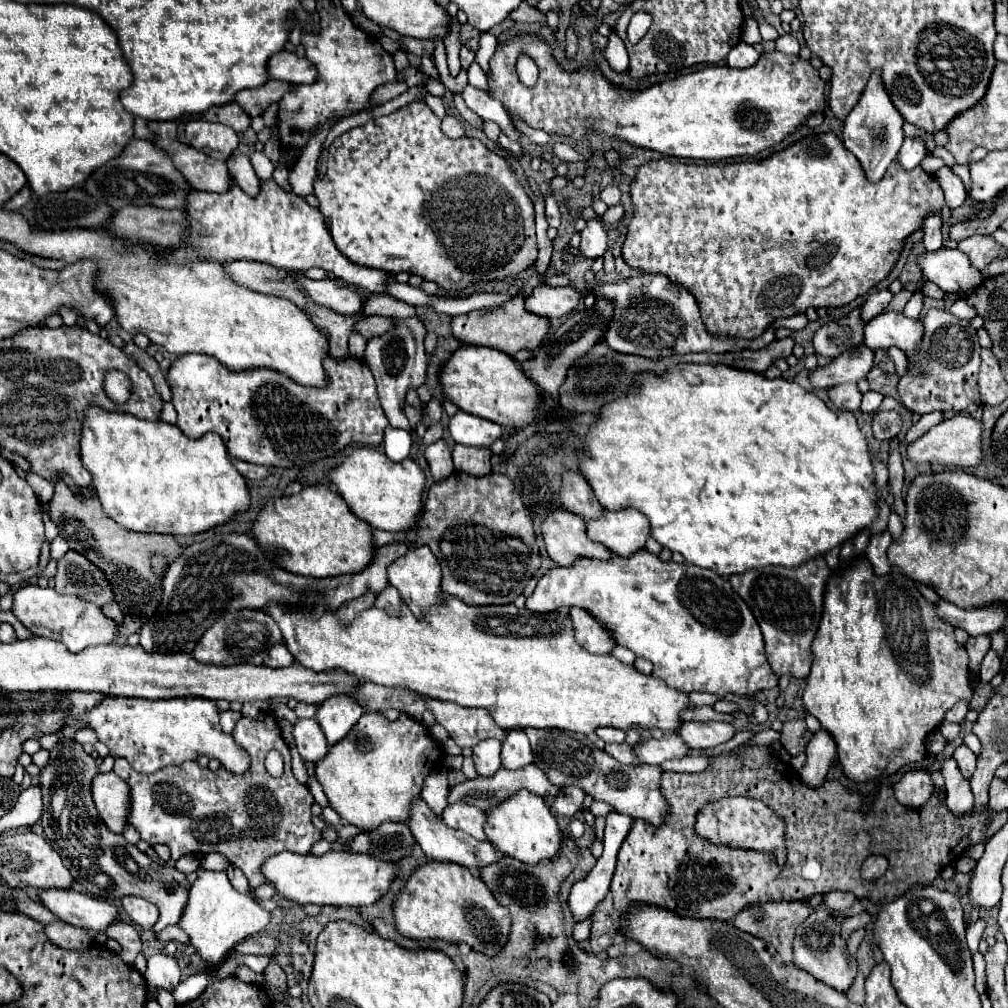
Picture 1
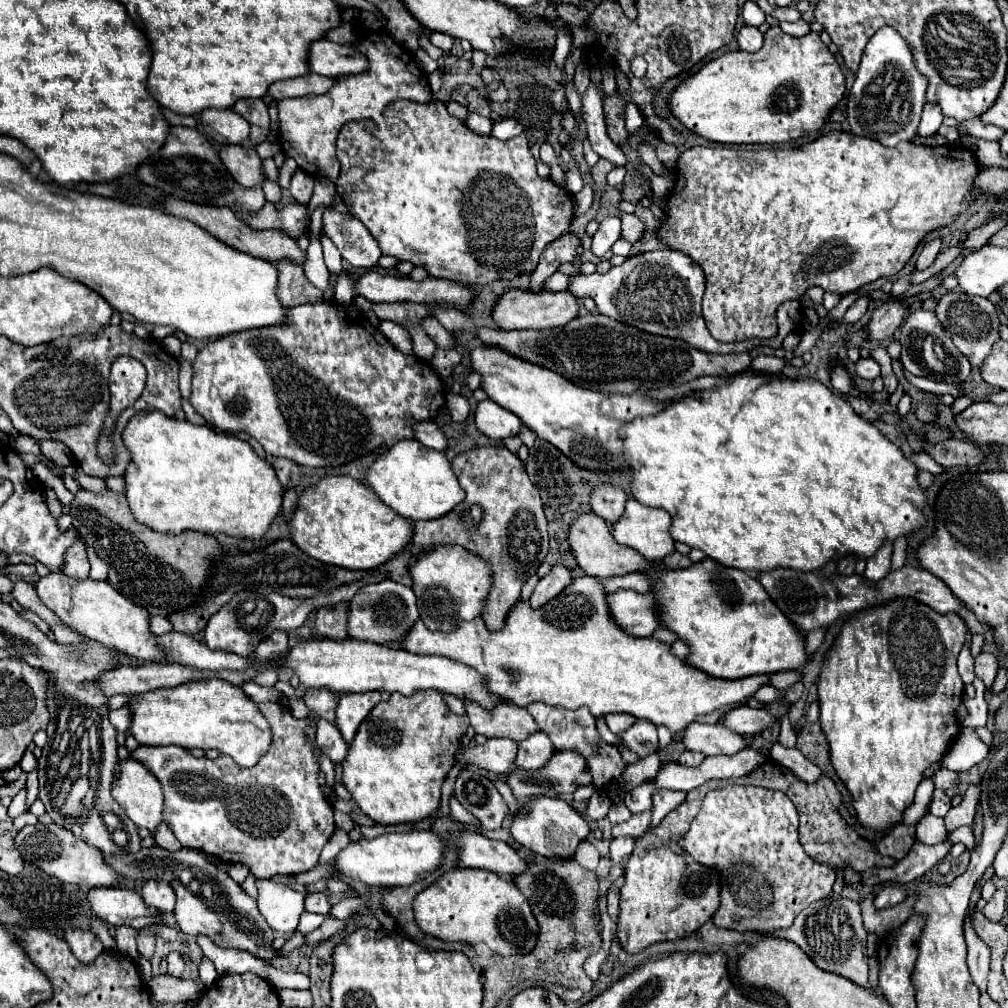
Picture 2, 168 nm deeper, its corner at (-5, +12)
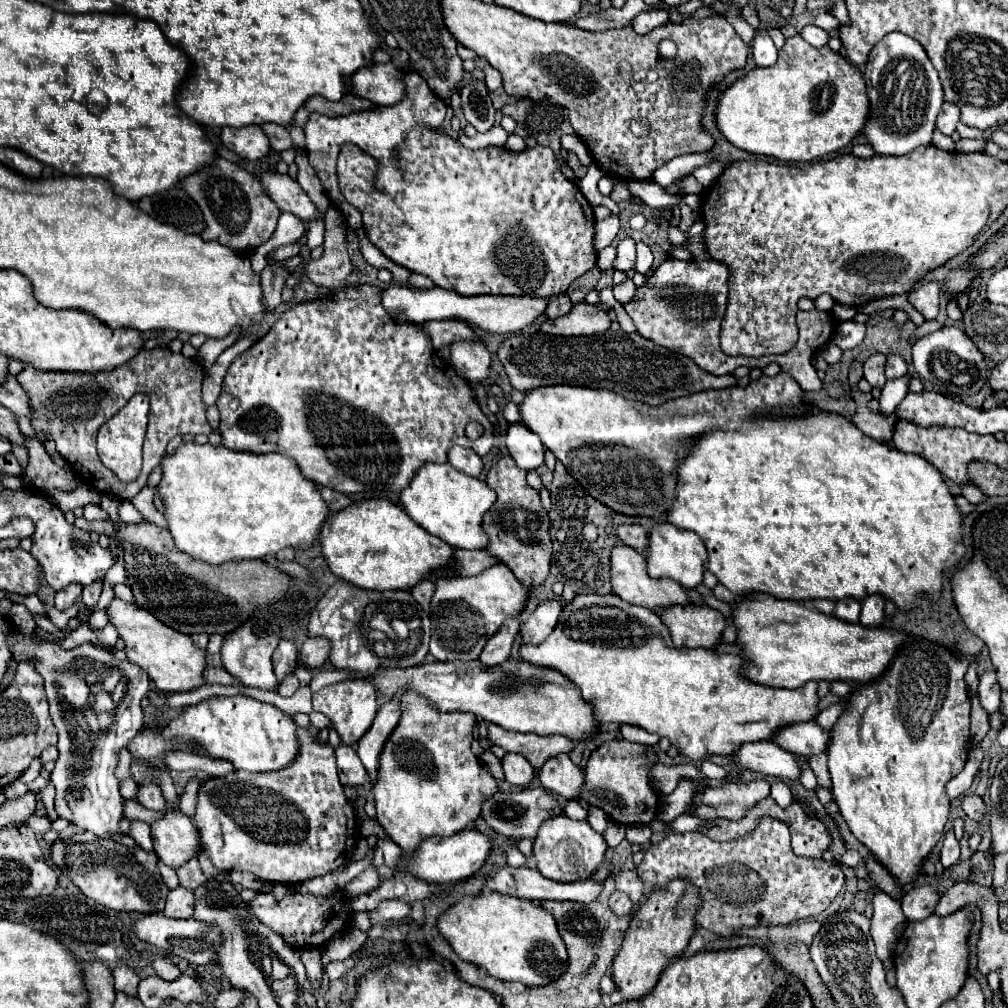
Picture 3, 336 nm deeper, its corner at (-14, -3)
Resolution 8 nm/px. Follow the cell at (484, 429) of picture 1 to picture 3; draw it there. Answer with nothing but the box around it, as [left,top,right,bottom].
[506,424,546,470]

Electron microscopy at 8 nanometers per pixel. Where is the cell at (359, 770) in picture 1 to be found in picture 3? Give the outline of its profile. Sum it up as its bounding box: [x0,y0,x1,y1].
[372,692,498,854]

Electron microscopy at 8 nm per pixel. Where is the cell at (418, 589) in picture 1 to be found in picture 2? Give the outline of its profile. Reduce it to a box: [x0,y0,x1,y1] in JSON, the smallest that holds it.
[409,545,491,631]

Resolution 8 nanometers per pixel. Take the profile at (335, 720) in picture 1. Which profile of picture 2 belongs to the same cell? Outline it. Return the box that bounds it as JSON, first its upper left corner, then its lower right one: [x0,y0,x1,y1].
[335,693,381,743]

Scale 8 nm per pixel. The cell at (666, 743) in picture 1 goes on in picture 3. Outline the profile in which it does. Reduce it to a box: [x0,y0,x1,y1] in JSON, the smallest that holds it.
[730,740,802,780]

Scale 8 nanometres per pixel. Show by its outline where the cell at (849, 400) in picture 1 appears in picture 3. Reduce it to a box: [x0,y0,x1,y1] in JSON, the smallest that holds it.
[886,352,906,380]

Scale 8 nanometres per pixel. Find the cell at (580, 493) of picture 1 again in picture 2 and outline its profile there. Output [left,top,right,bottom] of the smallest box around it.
[589,483,629,523]

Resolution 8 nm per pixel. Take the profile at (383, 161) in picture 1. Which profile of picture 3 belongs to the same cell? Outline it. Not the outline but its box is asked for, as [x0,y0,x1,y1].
[338,128,596,298]

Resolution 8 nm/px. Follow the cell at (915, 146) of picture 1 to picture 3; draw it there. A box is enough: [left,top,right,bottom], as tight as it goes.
[936,102,960,136]

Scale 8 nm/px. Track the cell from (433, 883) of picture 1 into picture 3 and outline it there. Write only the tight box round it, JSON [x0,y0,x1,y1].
[438,892,568,986]

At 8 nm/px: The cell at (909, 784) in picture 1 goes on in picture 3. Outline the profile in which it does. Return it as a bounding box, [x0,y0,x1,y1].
[962,794,986,822]

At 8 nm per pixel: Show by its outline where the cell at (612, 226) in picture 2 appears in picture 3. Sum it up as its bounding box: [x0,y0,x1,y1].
[616,238,636,272]

